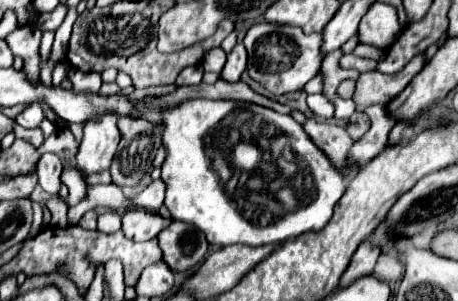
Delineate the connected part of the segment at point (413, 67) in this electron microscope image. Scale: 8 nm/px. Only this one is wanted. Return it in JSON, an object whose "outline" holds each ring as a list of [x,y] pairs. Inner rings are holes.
{"outline":[[[423,54],[413,58],[401,72],[387,76],[377,70],[365,72],[357,80],[357,88],[353,92],[353,102],[357,104],[357,110],[365,110],[373,104],[387,104],[391,98],[395,98],[423,68],[425,60]]]}

